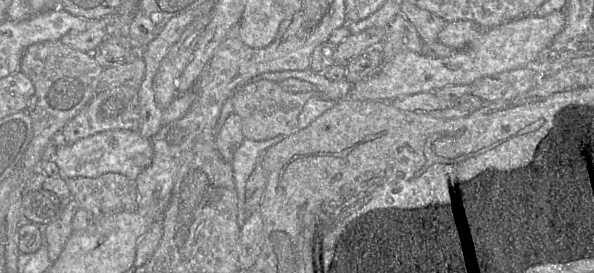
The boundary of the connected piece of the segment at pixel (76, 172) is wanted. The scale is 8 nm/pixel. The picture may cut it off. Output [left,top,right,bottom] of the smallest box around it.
[53,130,153,180]

